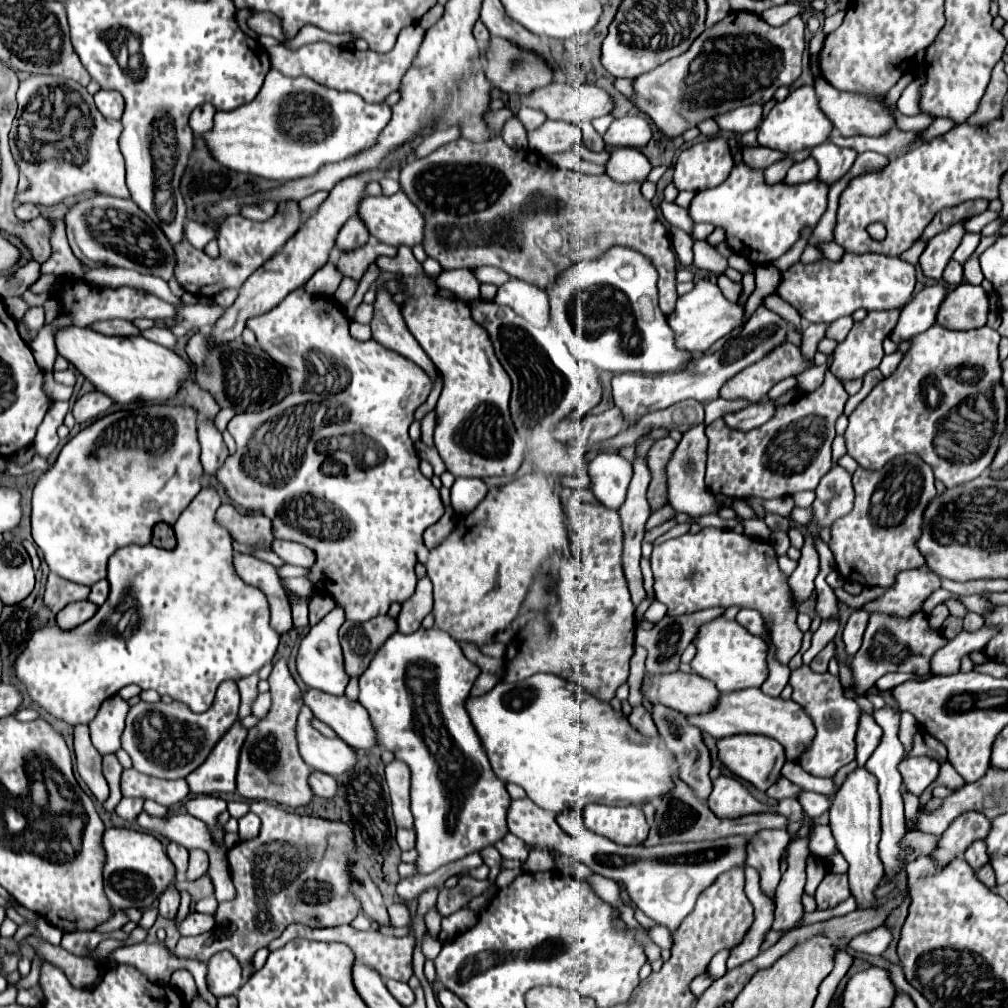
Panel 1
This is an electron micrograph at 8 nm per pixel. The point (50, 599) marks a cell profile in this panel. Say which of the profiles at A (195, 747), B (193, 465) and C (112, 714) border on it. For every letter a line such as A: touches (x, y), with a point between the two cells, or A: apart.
A: apart
B: touches (68, 580)
C: apart

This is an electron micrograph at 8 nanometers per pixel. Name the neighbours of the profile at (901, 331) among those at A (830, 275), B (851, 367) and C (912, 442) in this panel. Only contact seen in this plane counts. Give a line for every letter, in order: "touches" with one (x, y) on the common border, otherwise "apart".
A: touches (907, 303)
B: touches (896, 323)
C: touches (922, 332)

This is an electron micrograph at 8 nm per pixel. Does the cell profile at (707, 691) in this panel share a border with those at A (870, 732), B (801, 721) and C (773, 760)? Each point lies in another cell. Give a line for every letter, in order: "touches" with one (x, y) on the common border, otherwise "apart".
A: apart
B: touches (708, 710)
C: apart

